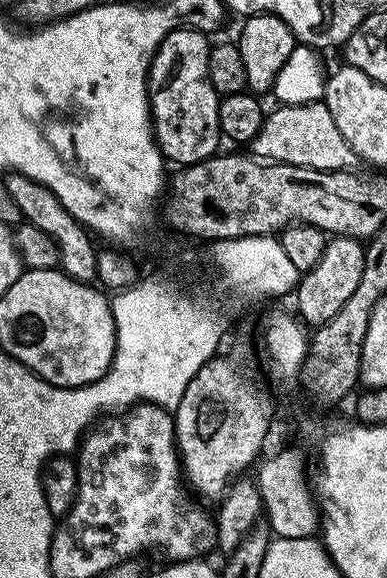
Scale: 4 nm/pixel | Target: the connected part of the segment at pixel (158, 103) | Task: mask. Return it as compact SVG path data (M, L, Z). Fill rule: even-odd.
M192 28L183 30L173 30L165 37L159 44L157 55L153 57L153 63L149 65L149 109L153 116L153 134L157 138L157 145L161 148L161 153L165 155L170 163L177 162L178 167L190 166L196 162L202 162L208 158L212 158L214 154L218 153L219 144L222 145L223 139L221 137L221 129L219 128L219 95L215 92L215 88L209 79L209 48L211 45L210 39L207 40L206 35L202 31Z

